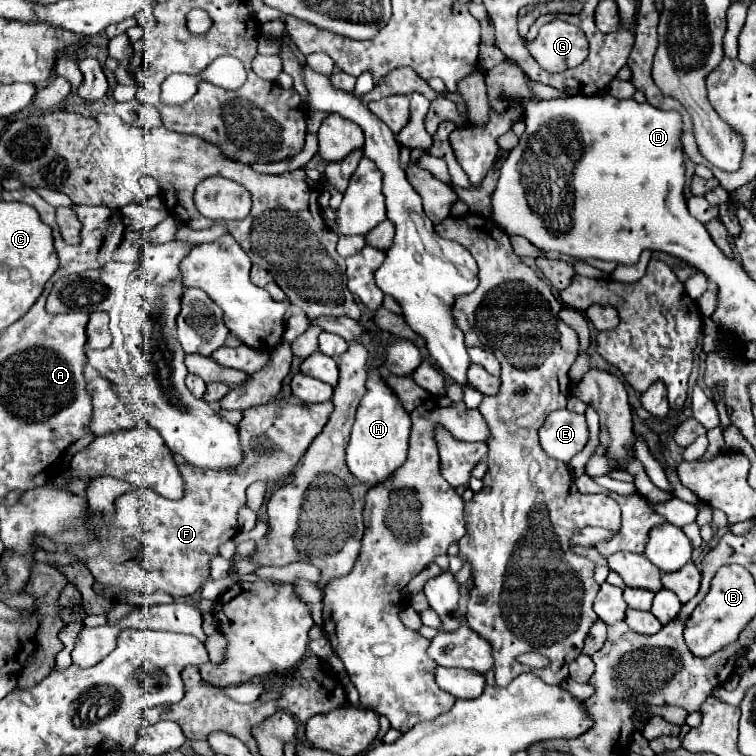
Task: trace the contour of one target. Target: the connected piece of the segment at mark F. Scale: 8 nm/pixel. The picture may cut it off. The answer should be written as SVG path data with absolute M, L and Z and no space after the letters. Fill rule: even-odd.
M288 396L288 402L272 400L264 406L244 410L244 418L238 424L244 448L244 462L240 468L218 472L180 466L186 480L186 494L182 500L168 500L149 488L126 492L116 500L116 512L110 520L90 510L96 520L96 540L86 546L70 548L70 552L84 558L92 576L108 588L144 592L144 588L150 586L172 596L192 596L210 576L208 564L218 556L218 546L240 532L236 518L238 510L246 504L246 488L258 480L280 482L288 478L312 440L326 426L332 408L332 402L306 404L296 396ZM142 536L146 536L146 550ZM128 560L137 560L143 570L154 572L136 572L140 580L128 580Z

